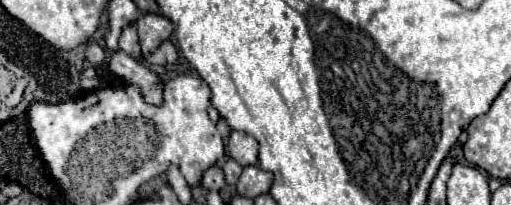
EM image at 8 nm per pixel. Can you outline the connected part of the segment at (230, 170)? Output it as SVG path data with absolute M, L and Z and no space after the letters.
M229 157L229 159L223 163L223 171L225 171L225 181L227 181L229 185L235 185L237 179L239 179L239 175L241 175L241 171L243 171L243 167L241 167L235 159Z

